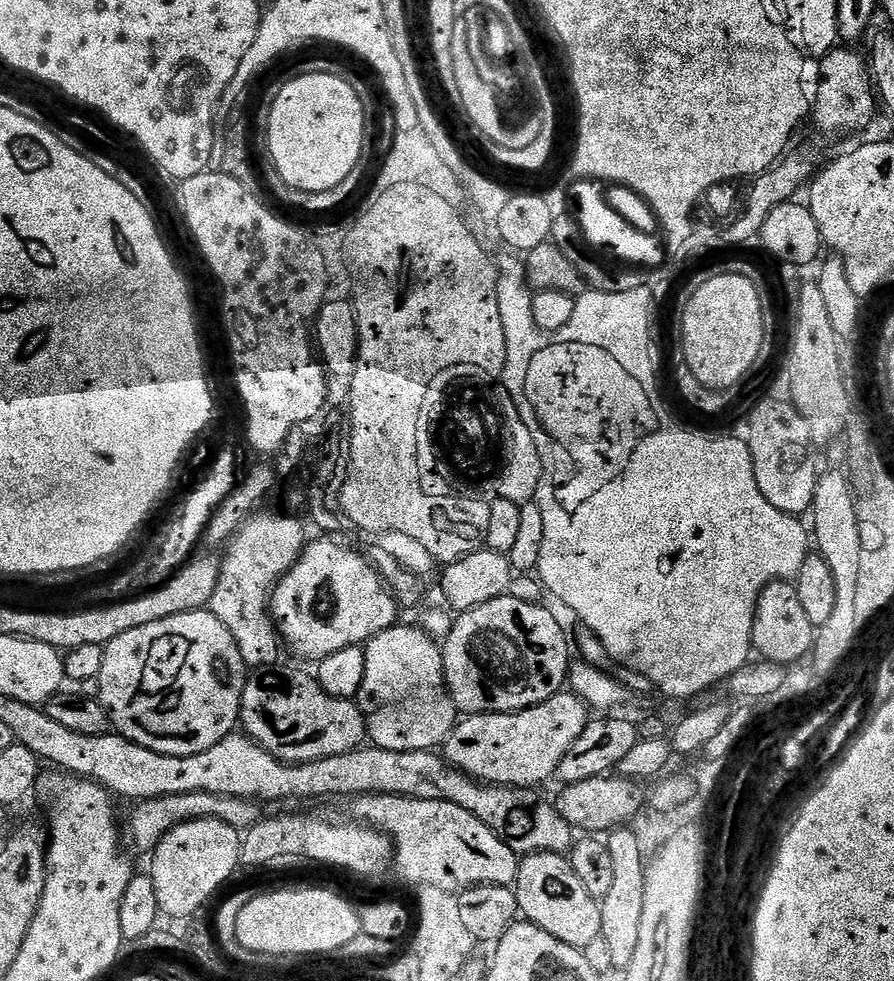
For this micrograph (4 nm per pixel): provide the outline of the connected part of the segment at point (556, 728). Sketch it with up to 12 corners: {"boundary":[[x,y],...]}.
{"boundary":[[570,690],[461,719],[442,756],[481,784],[555,777],[590,712]]}

